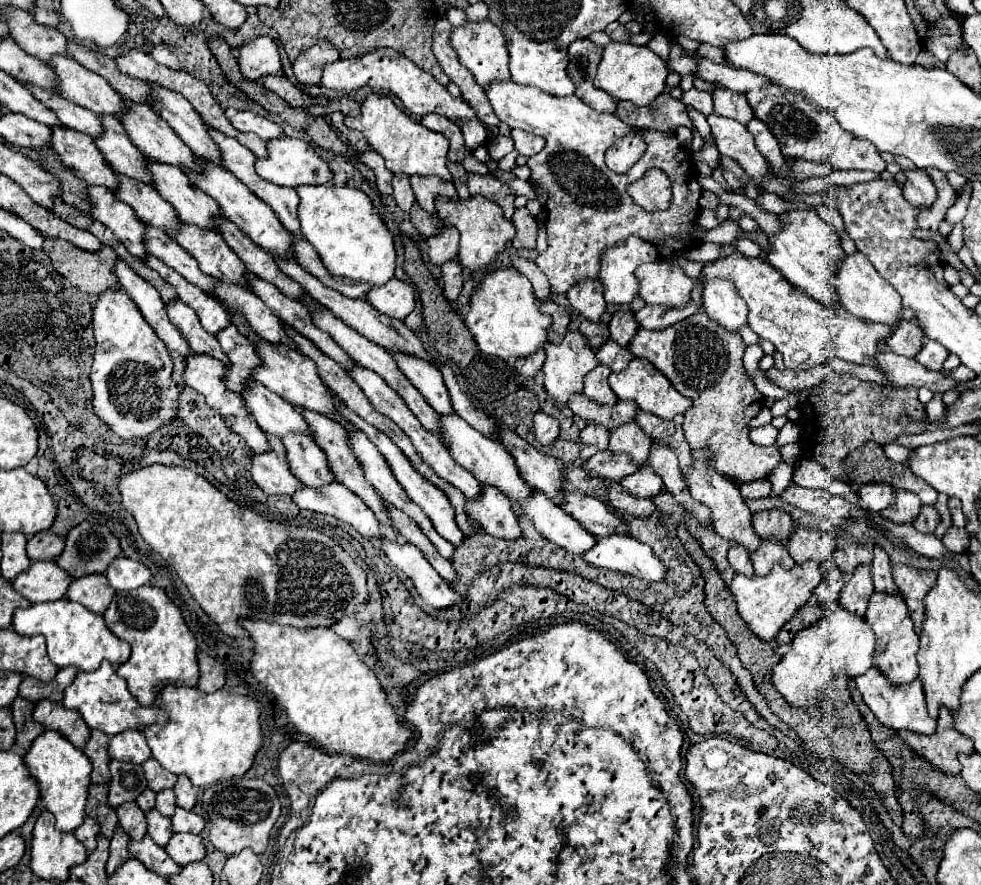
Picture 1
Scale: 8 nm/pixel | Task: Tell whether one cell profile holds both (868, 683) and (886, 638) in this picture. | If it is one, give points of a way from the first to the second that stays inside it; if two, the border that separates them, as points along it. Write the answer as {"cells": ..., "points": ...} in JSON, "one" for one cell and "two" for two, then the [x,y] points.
{"cells":"two","points":[[873,667],[877,668],[882,677],[887,678],[896,687],[906,686],[918,679]]}

